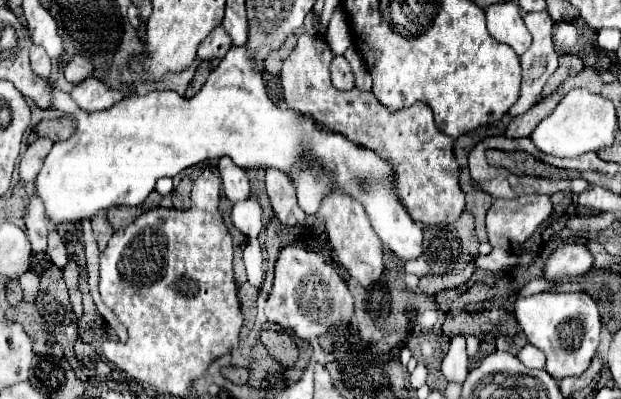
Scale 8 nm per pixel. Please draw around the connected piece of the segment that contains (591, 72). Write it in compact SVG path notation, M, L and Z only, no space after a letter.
M584 67L578 75L574 75L574 87L584 87L592 93L600 93L604 87L604 81L596 69Z

